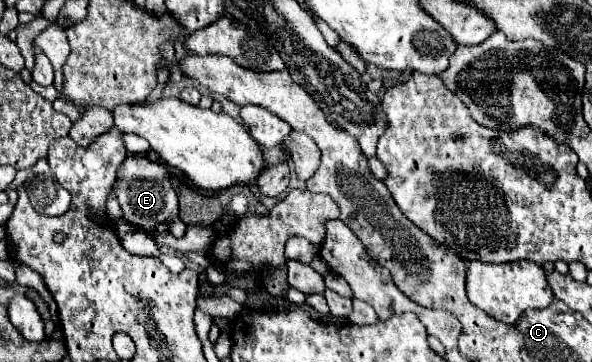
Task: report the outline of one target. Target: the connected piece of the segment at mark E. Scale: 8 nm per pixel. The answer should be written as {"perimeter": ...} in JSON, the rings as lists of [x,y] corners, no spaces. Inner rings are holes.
{"perimeter":[[[127,156],[127,160],[121,164],[117,170],[117,180],[113,184],[113,192],[121,204],[123,218],[143,230],[155,232],[159,224],[167,224],[167,230],[175,238],[183,238],[187,226],[179,218],[179,204],[177,204],[177,194],[171,186],[169,172],[165,166],[151,162],[145,156]]]}

